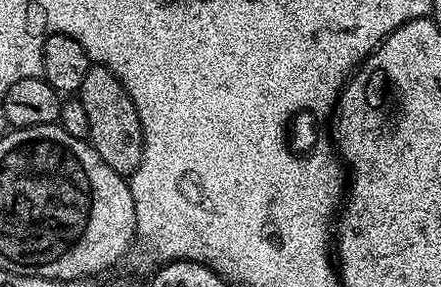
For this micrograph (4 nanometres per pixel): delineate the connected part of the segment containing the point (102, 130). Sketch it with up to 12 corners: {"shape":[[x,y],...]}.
{"shape":[[94,64],[78,92],[87,141],[114,172],[142,160],[142,124],[118,76]]}

